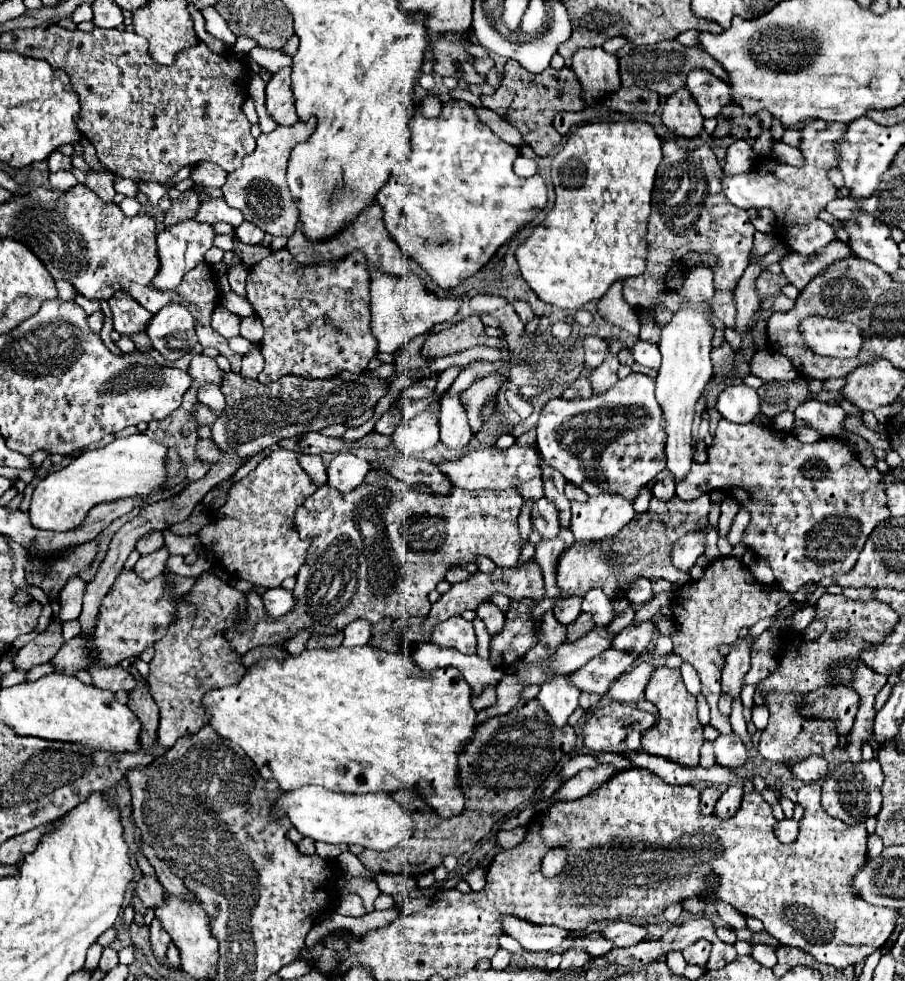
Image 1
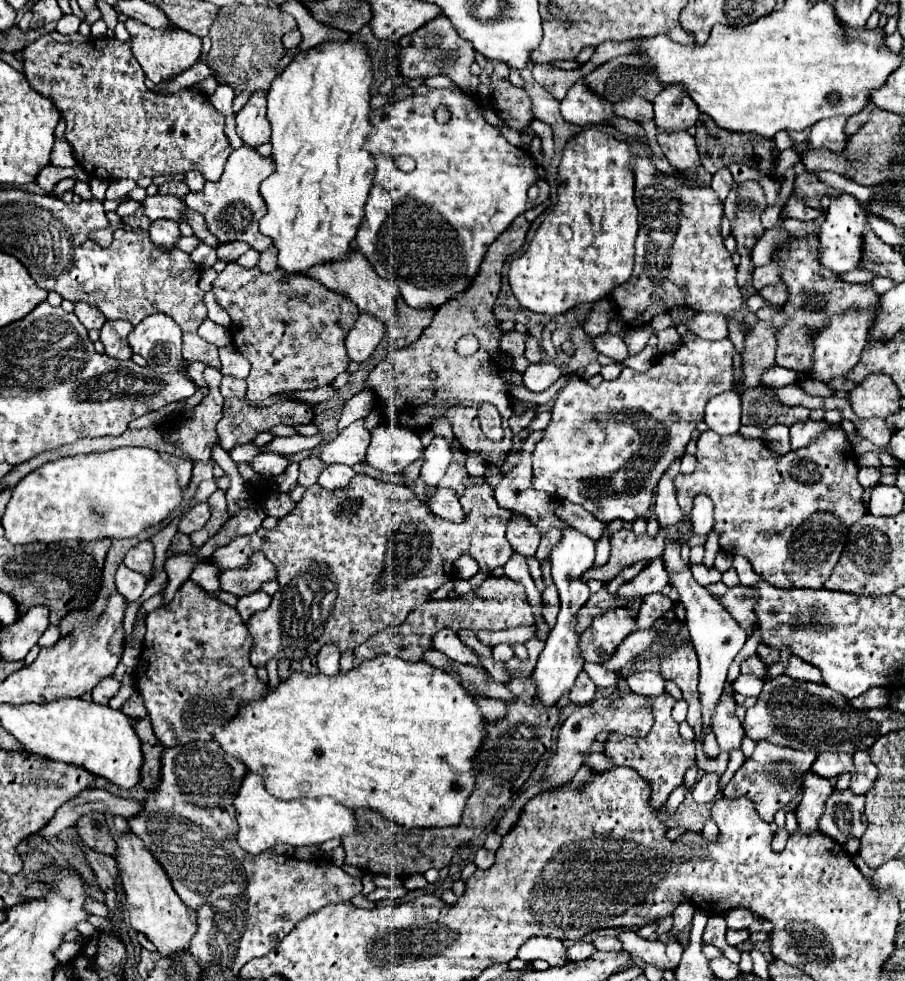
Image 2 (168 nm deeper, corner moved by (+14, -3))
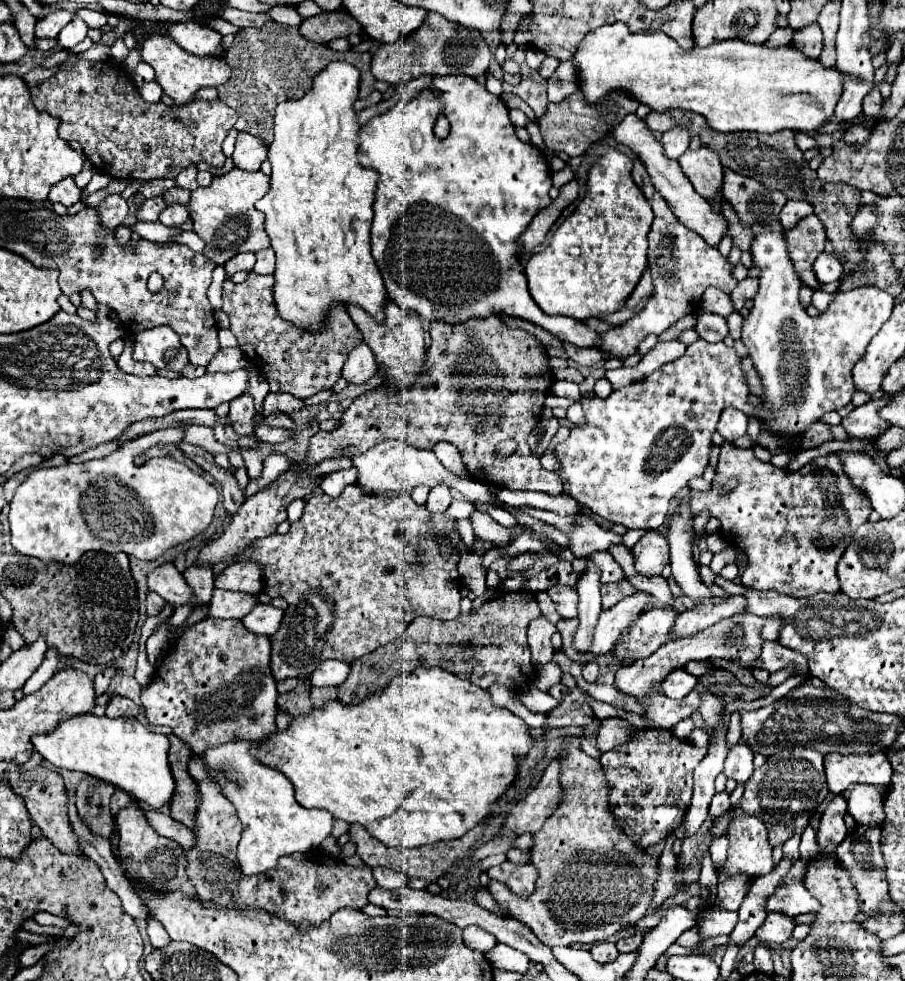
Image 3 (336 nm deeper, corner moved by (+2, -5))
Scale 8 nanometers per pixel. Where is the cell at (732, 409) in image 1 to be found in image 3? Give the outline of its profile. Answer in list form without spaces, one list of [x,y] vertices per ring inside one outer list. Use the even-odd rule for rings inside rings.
[[[724,410],[724,414],[720,416],[718,422],[718,434],[726,440],[726,442],[734,442],[736,438],[746,434],[746,426],[748,426],[748,416],[740,410]]]

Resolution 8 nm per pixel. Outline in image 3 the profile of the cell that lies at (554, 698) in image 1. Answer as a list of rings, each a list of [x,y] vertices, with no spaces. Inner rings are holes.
[[[588,562],[588,570],[576,584],[576,592],[580,596],[578,604],[578,618],[580,628],[576,632],[574,646],[578,652],[588,652],[588,642],[592,640],[592,626],[600,614],[600,574],[592,562]]]

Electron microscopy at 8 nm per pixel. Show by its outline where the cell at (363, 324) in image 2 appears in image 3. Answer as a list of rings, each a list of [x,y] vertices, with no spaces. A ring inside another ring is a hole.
[[[364,342],[360,346],[356,346],[356,350],[352,350],[352,354],[348,356],[344,370],[342,370],[342,378],[348,384],[364,384],[368,382],[374,374],[378,372],[376,360],[372,358],[372,352],[368,350],[368,346],[364,346]]]

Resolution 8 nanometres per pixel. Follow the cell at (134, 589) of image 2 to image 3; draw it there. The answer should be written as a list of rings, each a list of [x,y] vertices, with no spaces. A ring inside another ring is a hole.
[[[148,592],[148,598],[146,598],[146,612],[148,612],[148,616],[158,616],[158,614],[162,612],[164,604],[166,604],[166,602],[164,602],[158,594]]]

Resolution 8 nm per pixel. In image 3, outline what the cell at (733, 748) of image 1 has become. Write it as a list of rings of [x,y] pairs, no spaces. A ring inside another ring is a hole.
[[[720,792],[712,798],[712,806],[710,806],[710,816],[712,818],[718,818],[720,814],[728,812],[730,810],[730,798],[726,792]]]

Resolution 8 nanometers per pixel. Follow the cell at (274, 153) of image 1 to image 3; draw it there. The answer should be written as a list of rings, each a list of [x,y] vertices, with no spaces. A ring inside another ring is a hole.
[[[230,170],[222,176],[212,178],[208,188],[196,188],[186,204],[188,216],[192,220],[192,232],[204,240],[204,256],[222,266],[240,252],[258,252],[270,248],[268,236],[264,234],[264,214],[256,212],[254,202],[268,192],[268,176],[246,170]]]

